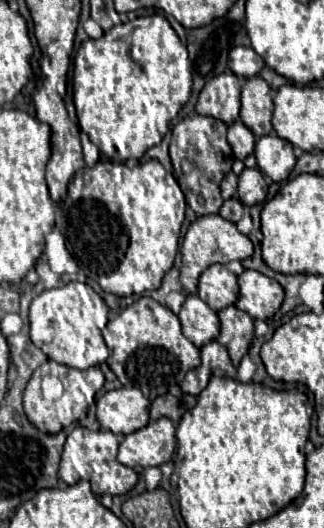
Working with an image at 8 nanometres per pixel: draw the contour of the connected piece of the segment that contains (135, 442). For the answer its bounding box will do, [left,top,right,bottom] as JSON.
[118,418,176,468]

